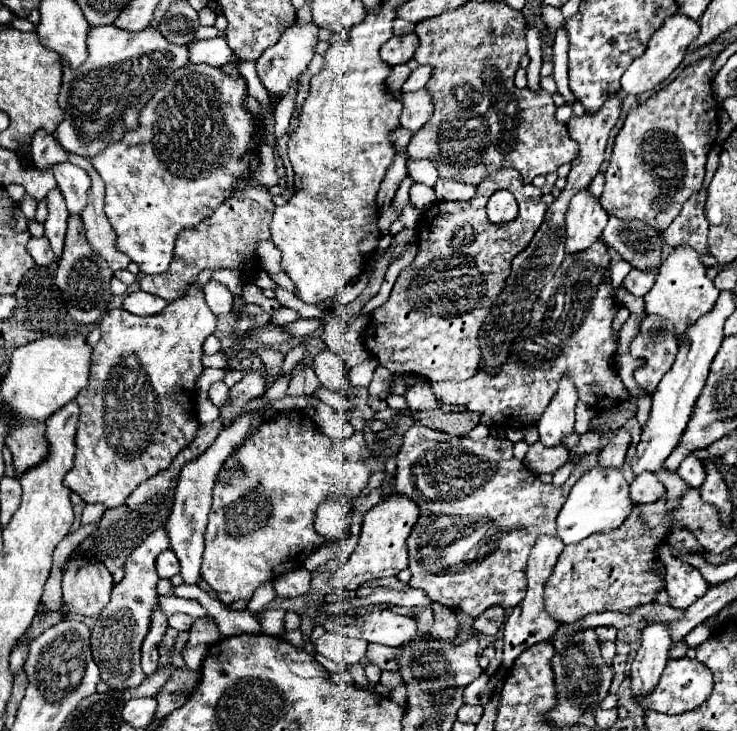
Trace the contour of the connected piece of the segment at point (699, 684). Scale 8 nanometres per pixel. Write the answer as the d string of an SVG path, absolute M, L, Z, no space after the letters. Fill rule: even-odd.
M681 658L681 660L669 660L653 694L649 694L645 698L635 698L635 702L643 710L657 710L663 714L681 714L681 712L689 712L689 710L701 706L709 698L709 692L713 692L711 672L697 660Z

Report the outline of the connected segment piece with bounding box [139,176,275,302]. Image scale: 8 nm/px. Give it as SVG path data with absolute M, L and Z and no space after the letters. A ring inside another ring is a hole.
M247 176L233 188L229 200L225 200L213 216L203 220L197 228L185 228L185 232L177 234L177 244L173 250L173 264L167 272L155 276L143 276L139 280L139 288L163 298L165 302L173 302L185 294L191 282L197 280L197 274L205 268L221 270L221 268L237 268L245 274L247 280L255 278L261 270L259 260L255 256L255 246L261 240L269 238L269 224L275 204L269 196L269 188L257 186L247 188Z

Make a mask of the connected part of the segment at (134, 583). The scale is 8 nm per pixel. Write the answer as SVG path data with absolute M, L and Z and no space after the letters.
M157 528L149 536L149 540L145 540L139 548L133 550L133 554L125 562L125 578L119 584L115 584L109 604L97 616L97 622L91 630L93 658L99 666L101 680L111 690L135 688L145 680L145 674L141 670L141 644L145 632L149 632L149 616L157 606L155 586L159 576L155 570L155 558L167 548L169 548L167 532L165 528Z

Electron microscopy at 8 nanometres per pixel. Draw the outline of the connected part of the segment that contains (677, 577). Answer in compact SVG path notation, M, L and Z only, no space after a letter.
M667 540L661 542L661 548L657 550L657 558L665 564L667 576L665 576L665 590L669 594L669 606L685 610L693 602L697 602L701 596L705 596L707 582L699 574L697 568L673 558L669 554Z

